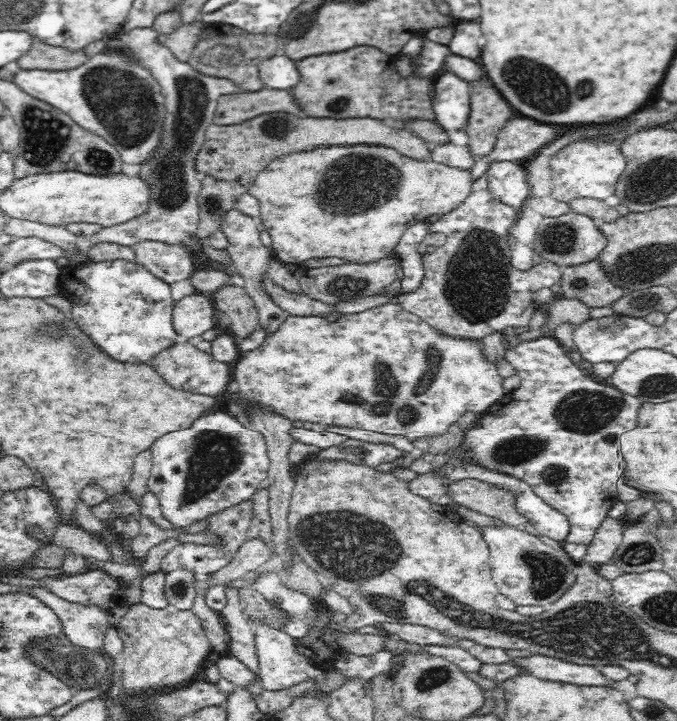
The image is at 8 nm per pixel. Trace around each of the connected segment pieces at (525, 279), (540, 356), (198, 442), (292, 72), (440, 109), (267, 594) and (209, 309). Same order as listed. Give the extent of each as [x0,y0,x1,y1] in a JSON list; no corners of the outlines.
[[396,176,562,339],[464,337,641,545],[148,410,270,530],[259,53,300,90],[431,72,470,130],[254,573,316,639],[173,292,214,342]]

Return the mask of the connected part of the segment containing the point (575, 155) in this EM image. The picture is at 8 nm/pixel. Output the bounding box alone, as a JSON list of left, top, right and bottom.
[549,140,626,203]

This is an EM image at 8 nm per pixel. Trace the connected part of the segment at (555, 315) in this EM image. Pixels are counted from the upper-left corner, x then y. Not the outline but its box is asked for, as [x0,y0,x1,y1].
[545,296,592,328]

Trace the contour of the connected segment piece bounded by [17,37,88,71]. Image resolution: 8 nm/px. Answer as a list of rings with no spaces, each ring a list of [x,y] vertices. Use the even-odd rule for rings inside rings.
[[[32,38],[32,47],[18,61],[18,66],[23,70],[48,70],[62,71],[70,68],[78,68],[88,60],[83,50],[71,52],[64,48],[56,48]]]

